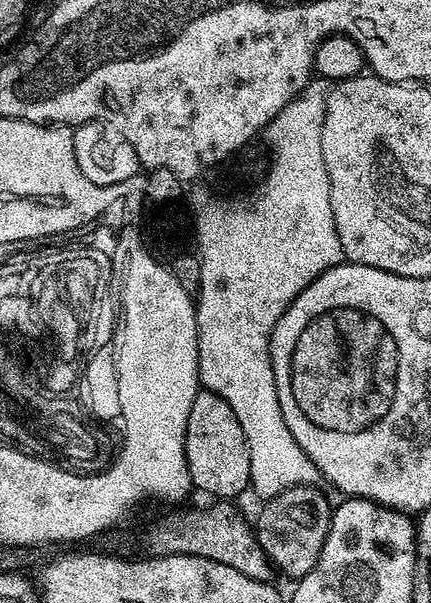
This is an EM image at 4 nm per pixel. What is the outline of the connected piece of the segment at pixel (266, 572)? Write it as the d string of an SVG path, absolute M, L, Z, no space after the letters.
M222 500L213 504L216 505L162 519L146 536L145 555L150 558L164 556L210 558L211 561L233 567L240 574L246 574L246 578L263 584L269 583L273 579L274 565L254 538L253 525L246 524L237 510L229 505L231 504L229 501Z

